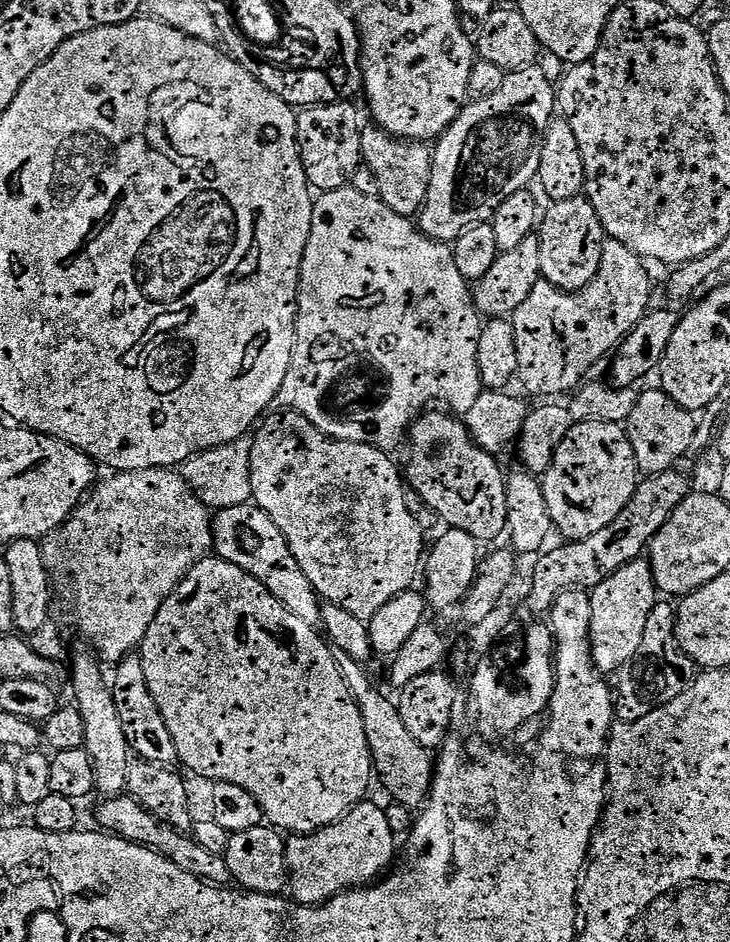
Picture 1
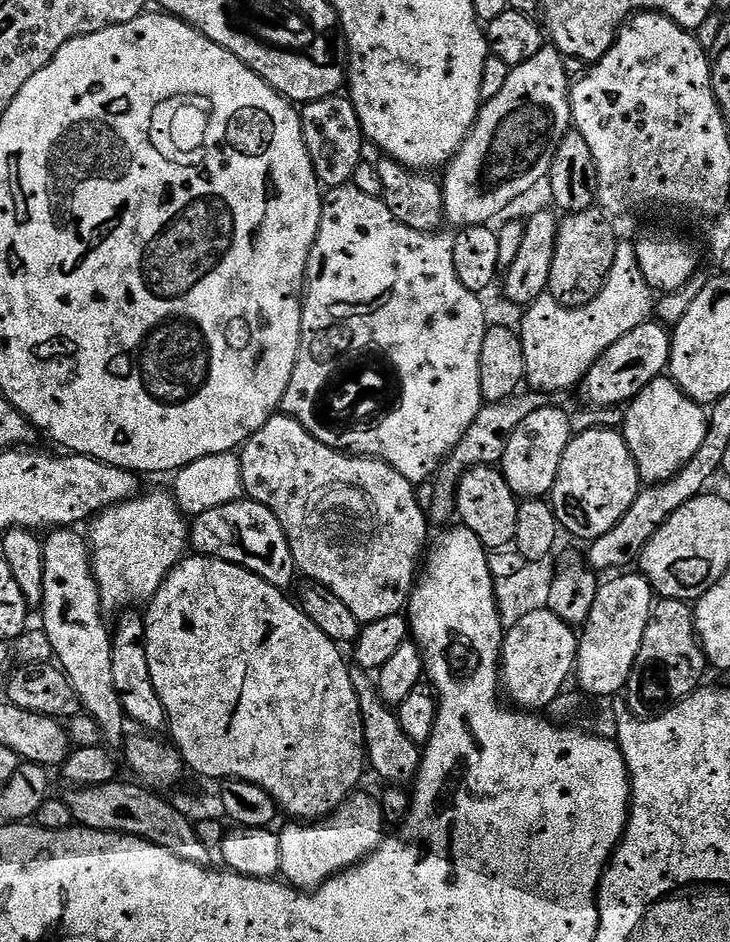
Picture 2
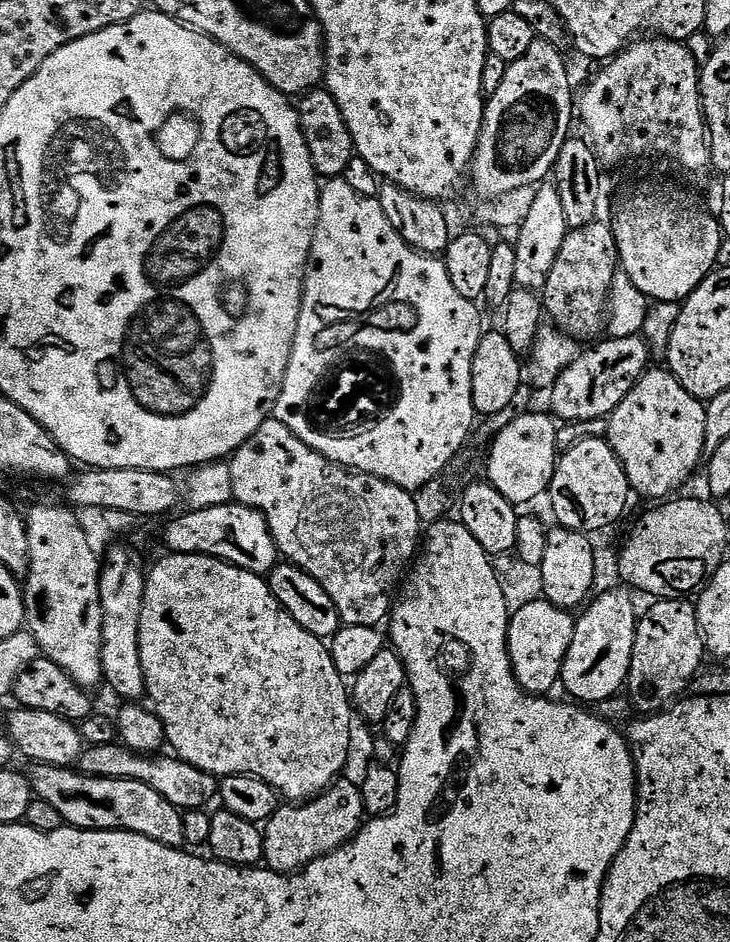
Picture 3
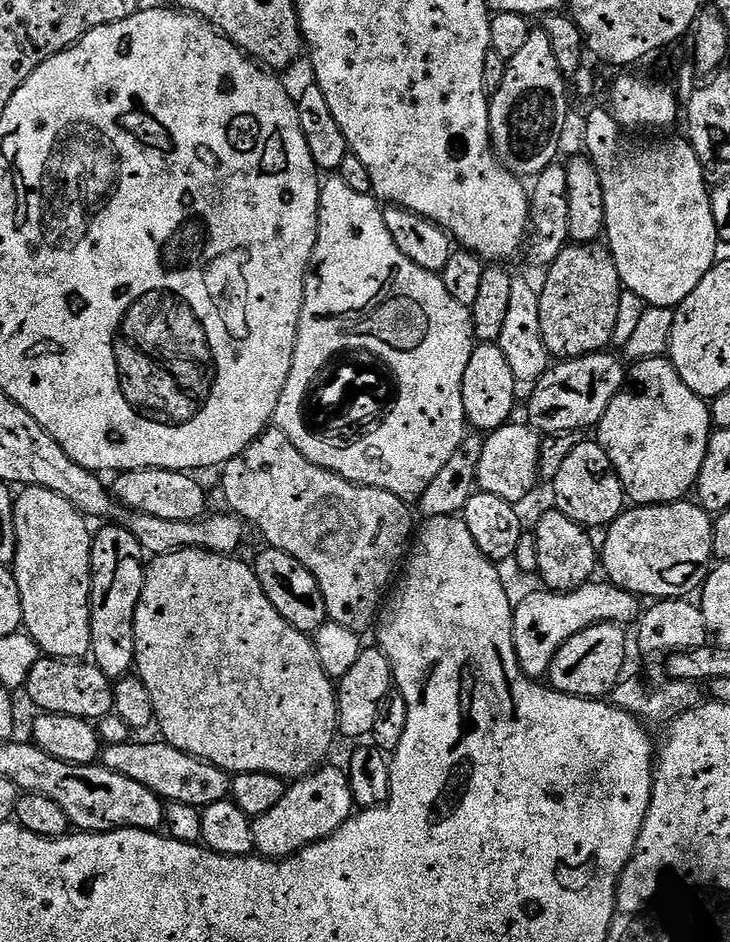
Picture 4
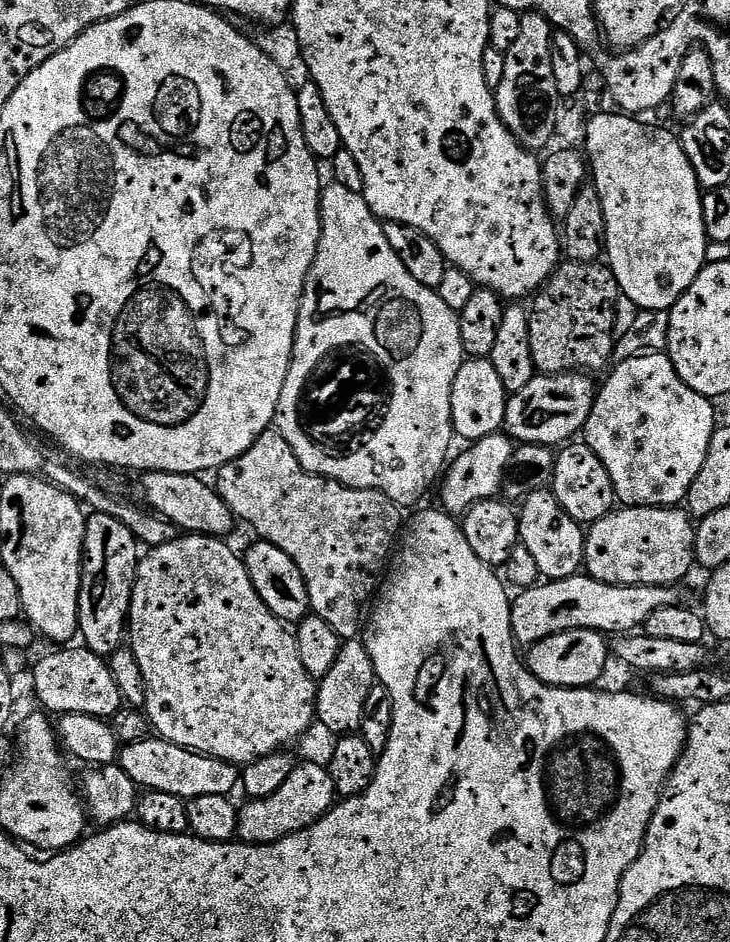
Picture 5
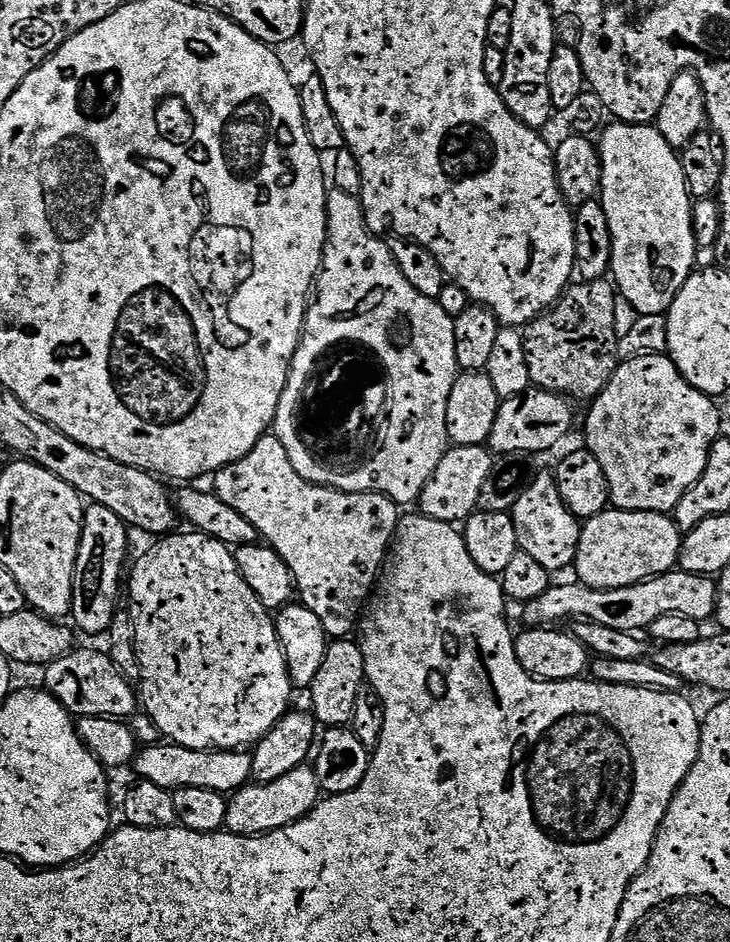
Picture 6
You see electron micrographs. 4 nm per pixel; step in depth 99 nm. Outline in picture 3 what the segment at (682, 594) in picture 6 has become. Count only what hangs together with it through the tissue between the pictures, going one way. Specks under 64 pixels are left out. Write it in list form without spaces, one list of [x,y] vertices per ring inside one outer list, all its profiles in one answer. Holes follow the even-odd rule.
[[[539,598],[511,613],[508,622],[508,657],[512,673],[521,686],[536,684],[530,688],[531,695],[544,696],[546,690],[540,684],[556,684],[574,638],[576,620],[571,611],[554,606],[550,601]]]

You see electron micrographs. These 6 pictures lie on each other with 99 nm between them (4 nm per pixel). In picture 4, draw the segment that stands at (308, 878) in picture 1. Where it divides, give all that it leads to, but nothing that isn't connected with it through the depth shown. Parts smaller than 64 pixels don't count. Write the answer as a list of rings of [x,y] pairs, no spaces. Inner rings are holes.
[[[321,766],[308,773],[293,779],[285,787],[282,802],[278,806],[266,810],[266,814],[255,817],[252,820],[252,847],[259,855],[269,860],[282,860],[285,856],[292,856],[296,852],[301,852],[308,844],[316,844],[319,840],[324,840],[327,836],[332,836],[334,830],[338,830],[348,817],[353,815],[354,803],[352,799],[352,786],[349,773],[342,767],[328,768]]]

